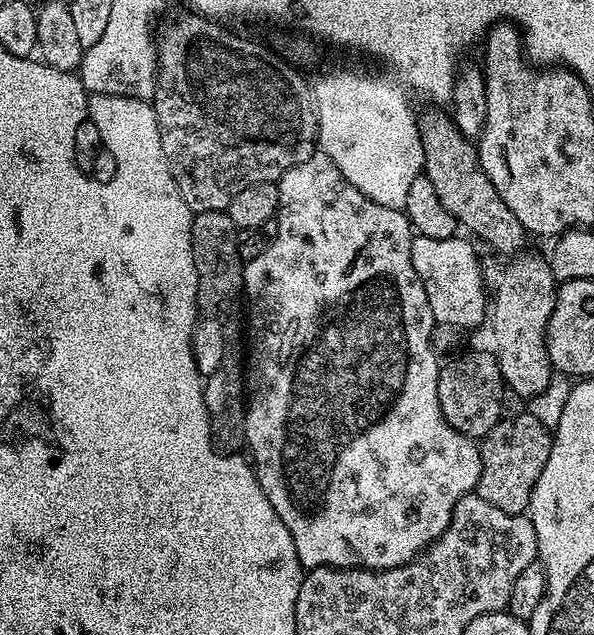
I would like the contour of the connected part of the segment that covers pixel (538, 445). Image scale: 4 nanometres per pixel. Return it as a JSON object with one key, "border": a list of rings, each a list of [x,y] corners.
{"border":[[[523,411],[520,417],[499,420],[479,445],[479,497],[506,513],[526,514],[531,508],[533,487],[537,487],[537,479],[541,479],[541,471],[545,471],[545,463],[549,460],[552,436],[552,430],[546,429],[537,419],[533,419],[529,411]]]}

